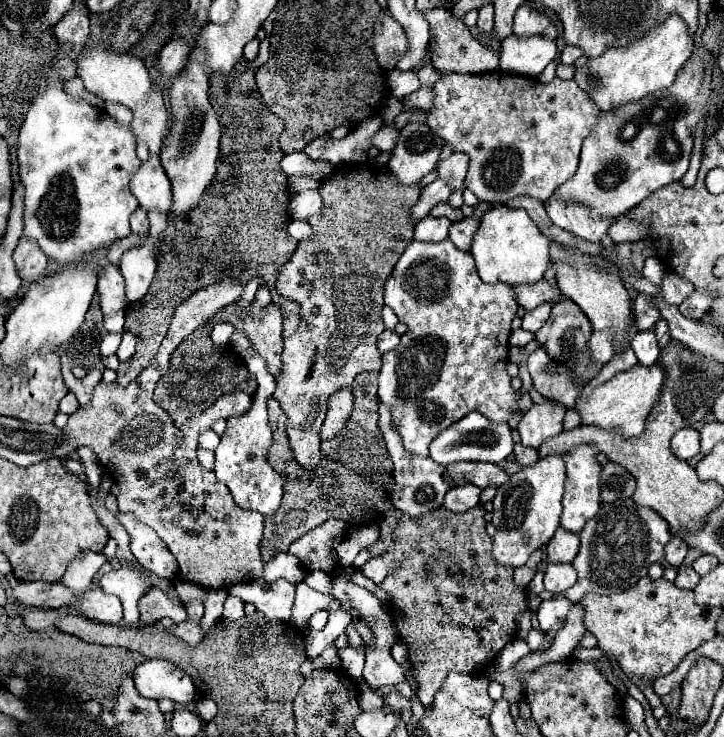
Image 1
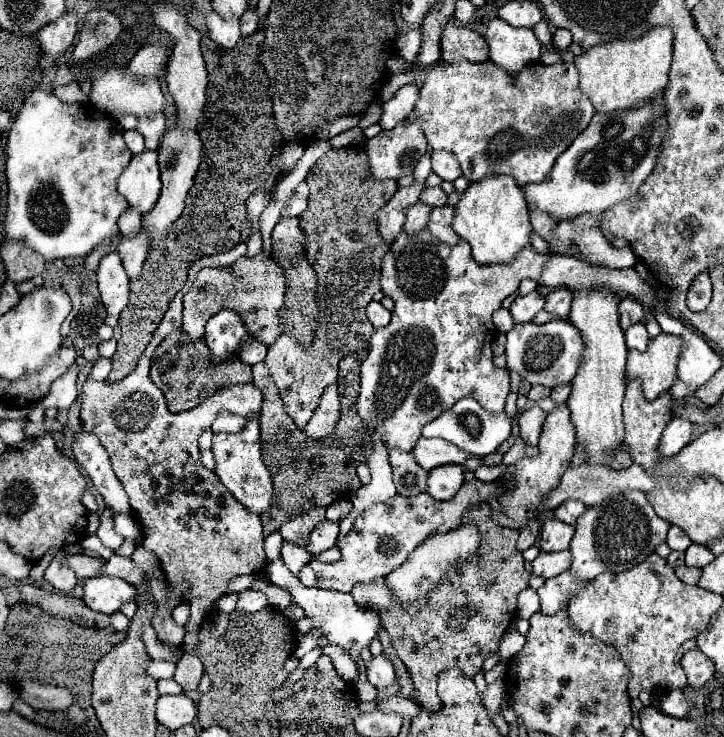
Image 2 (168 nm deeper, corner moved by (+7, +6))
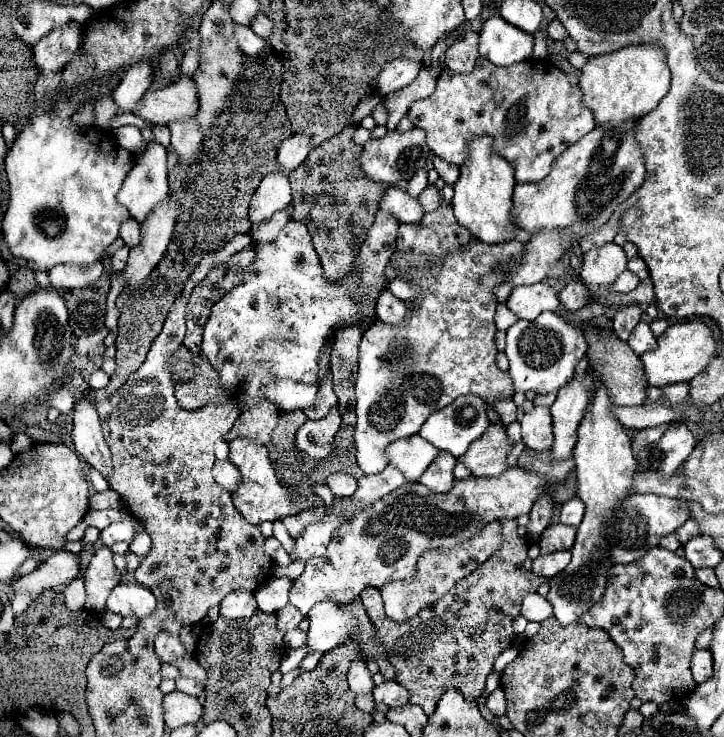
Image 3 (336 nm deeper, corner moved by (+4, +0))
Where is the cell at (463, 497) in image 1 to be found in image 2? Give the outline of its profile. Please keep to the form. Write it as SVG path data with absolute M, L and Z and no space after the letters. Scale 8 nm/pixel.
M443 465L437 467L433 471L429 471L429 489L427 493L433 499L445 501L445 499L453 499L453 495L457 495L457 491L461 489L461 485L465 483L463 477L463 469L457 465Z

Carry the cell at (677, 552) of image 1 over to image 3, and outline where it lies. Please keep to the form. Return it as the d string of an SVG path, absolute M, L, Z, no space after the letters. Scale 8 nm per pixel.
M688 519L688 521L686 521L686 523L684 523L676 533L678 533L680 543L684 545L684 543L686 543L686 541L690 541L692 537L696 537L696 535L700 533L700 529L698 529L698 525L696 525L696 521L694 521L694 519Z

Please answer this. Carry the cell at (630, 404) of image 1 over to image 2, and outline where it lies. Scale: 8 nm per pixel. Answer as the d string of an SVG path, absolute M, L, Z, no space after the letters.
M657 335L649 341L645 353L629 351L625 379L639 379L645 401L655 401L677 379L677 359L683 349L683 341L673 335Z

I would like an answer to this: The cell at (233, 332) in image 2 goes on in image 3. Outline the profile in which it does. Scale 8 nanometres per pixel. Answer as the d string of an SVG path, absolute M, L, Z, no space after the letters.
M382 211L376 213L376 219L366 233L364 247L360 247L358 251L358 261L354 261L354 269L340 281L328 281L324 277L324 269L318 259L318 253L314 251L310 233L306 225L300 221L290 219L284 225L284 229L280 231L276 239L276 245L278 241L282 241L282 247L276 247L276 251L272 251L272 243L256 245L258 261L254 257L254 263L248 265L244 281L236 285L232 291L228 291L218 303L214 303L214 307L210 309L210 317L204 325L202 353L208 357L210 365L218 371L220 385L228 389L228 397L224 401L235 399L234 393L246 401L244 411L240 413L234 427L224 437L226 441L232 441L236 437L246 437L246 439L266 445L282 413L280 409L276 409L276 403L268 401L262 395L262 389L270 381L278 381L278 379L292 379L298 383L314 385L318 381L318 355L322 353L328 339L336 337L336 333L346 327L360 327L364 333L372 325L372 321L362 321L362 309L364 305L374 305L372 295L378 293L378 289L388 285L384 267L392 257L392 249L394 249L396 235L398 235L398 225L400 223L392 215L382 213Z

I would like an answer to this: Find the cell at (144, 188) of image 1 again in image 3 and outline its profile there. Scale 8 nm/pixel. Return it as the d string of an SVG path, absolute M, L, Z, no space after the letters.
M150 141L144 157L134 163L124 179L124 185L118 191L118 203L122 203L138 223L142 223L166 197L166 149L160 143Z

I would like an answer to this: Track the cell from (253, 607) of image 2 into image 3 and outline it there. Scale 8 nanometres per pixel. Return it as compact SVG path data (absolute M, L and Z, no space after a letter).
M236 591L236 593L228 593L228 597L224 597L224 601L220 603L220 617L224 619L252 617L254 609L256 609L254 595L246 591Z

